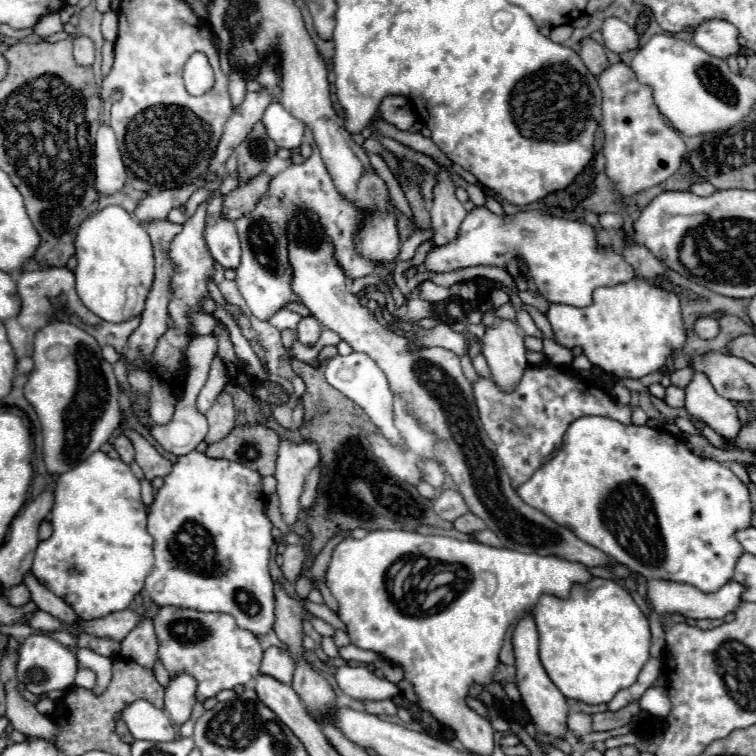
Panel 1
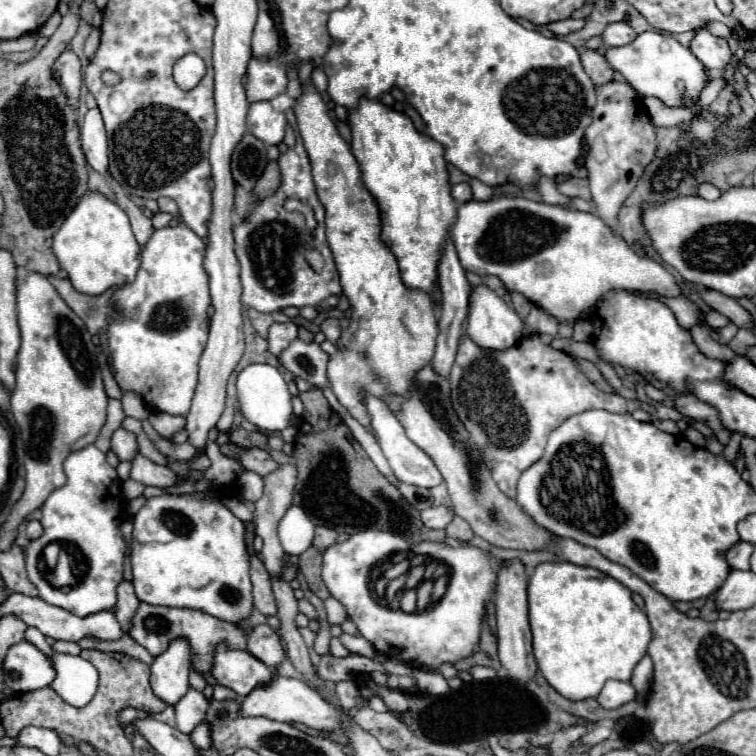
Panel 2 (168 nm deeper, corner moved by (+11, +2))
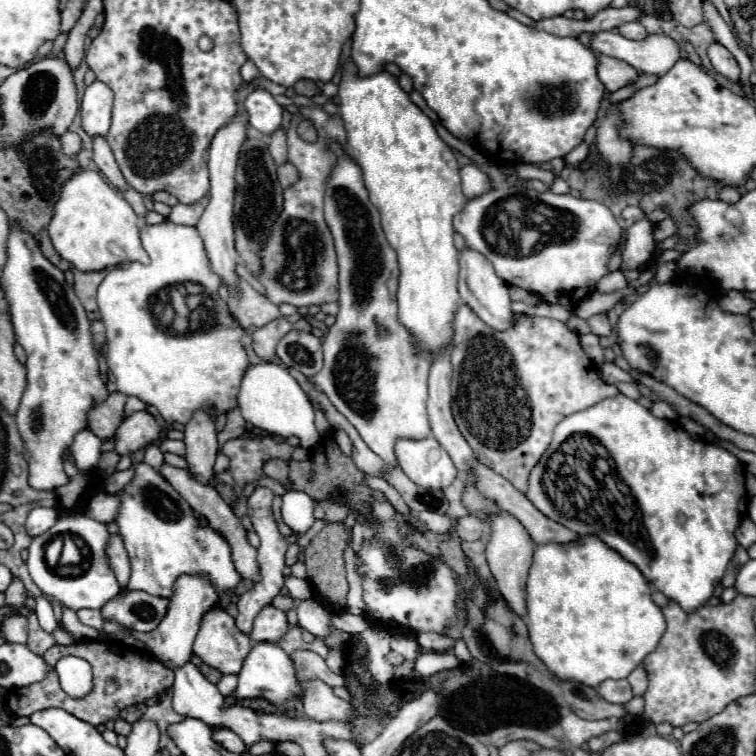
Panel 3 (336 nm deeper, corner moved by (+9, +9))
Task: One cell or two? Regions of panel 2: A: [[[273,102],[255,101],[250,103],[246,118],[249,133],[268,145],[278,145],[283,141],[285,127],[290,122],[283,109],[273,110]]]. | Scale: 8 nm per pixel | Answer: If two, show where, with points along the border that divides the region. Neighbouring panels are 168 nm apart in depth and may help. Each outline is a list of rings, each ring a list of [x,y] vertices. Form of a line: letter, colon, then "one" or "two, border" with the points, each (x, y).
A: one

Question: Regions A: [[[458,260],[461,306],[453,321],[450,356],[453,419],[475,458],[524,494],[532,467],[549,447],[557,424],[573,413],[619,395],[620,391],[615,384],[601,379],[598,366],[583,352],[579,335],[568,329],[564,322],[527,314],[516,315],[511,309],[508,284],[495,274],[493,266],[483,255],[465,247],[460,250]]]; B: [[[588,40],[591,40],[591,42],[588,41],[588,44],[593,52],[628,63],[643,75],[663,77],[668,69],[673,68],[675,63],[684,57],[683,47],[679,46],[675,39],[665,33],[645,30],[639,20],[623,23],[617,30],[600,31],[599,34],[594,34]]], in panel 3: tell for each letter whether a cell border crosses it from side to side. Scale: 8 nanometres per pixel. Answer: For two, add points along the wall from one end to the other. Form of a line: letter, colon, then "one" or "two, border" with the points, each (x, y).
A: two, border (461, 305), (467, 305), (486, 326), (495, 330), (509, 329), (514, 324), (517, 315)
B: two, border (616, 30), (626, 38), (632, 39), (643, 38), (649, 30)

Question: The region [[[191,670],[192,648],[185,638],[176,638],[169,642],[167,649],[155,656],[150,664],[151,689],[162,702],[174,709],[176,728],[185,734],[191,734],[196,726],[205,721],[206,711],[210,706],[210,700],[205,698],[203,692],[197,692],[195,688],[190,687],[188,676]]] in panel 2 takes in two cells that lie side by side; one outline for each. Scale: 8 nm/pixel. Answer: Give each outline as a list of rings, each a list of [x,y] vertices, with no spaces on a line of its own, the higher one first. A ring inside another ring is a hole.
[[[185,638],[169,642],[166,650],[155,656],[150,664],[150,684],[153,693],[170,707],[185,696],[192,670],[192,648]]]
[[[190,687],[174,705],[174,719],[176,719],[176,728],[181,733],[191,734],[193,729],[201,722],[205,721],[206,711],[210,706],[210,700],[205,698],[203,692]]]

